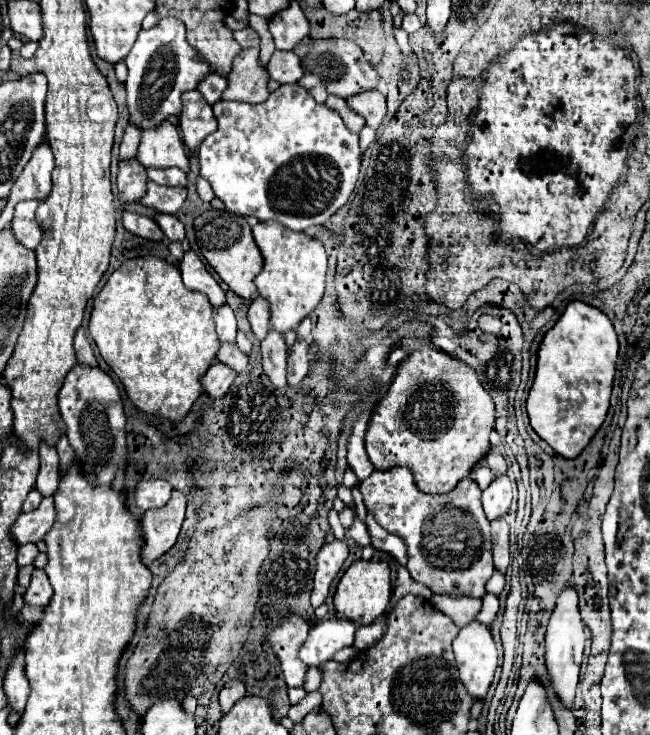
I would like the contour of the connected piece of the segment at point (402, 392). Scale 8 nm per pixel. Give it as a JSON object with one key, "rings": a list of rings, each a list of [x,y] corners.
{"rings":[[[408,320],[400,328],[392,332],[394,342],[406,350],[406,356],[398,362],[396,374],[388,386],[388,390],[380,396],[374,414],[368,422],[366,430],[366,452],[376,470],[386,470],[394,466],[412,468],[414,480],[422,492],[438,494],[450,492],[454,484],[470,472],[476,462],[490,448],[490,430],[494,428],[494,402],[490,394],[480,384],[476,372],[460,362],[458,358],[448,356],[432,342],[434,326]]]}

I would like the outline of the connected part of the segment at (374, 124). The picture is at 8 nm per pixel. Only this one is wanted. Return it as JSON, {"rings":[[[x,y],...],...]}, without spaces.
{"rings":[[[378,90],[348,98],[348,106],[366,120],[366,126],[374,130],[378,130],[378,126],[382,124],[386,116],[386,96],[380,94]]]}

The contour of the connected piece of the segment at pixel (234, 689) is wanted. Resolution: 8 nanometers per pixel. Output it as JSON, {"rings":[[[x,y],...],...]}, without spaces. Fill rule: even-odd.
{"rings":[[[230,680],[224,684],[224,688],[220,690],[220,710],[222,714],[230,712],[230,708],[240,700],[244,698],[244,684],[240,680]]]}

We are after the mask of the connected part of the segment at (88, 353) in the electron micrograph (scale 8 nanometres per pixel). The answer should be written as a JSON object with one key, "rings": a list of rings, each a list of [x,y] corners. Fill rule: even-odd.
{"rings":[[[80,328],[74,336],[74,350],[76,350],[76,360],[80,366],[90,366],[90,368],[98,368],[98,360],[94,356],[94,350],[90,346],[90,342],[84,336],[84,330]]]}

